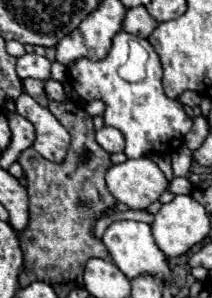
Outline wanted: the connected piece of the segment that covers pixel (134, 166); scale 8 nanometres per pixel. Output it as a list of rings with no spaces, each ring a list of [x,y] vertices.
[[[138,157],[112,165],[106,173],[106,185],[116,201],[128,209],[146,209],[168,189],[168,179],[152,159]]]

